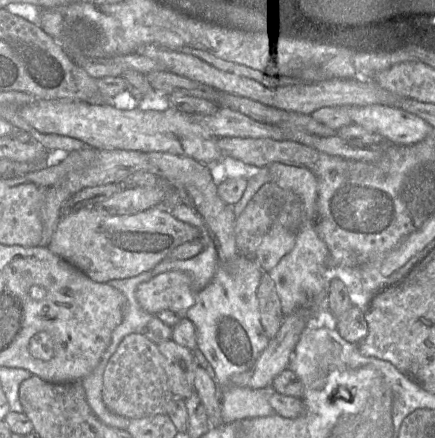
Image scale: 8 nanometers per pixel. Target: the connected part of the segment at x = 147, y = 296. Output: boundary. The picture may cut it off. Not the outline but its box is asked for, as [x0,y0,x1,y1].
[136,271,196,317]

